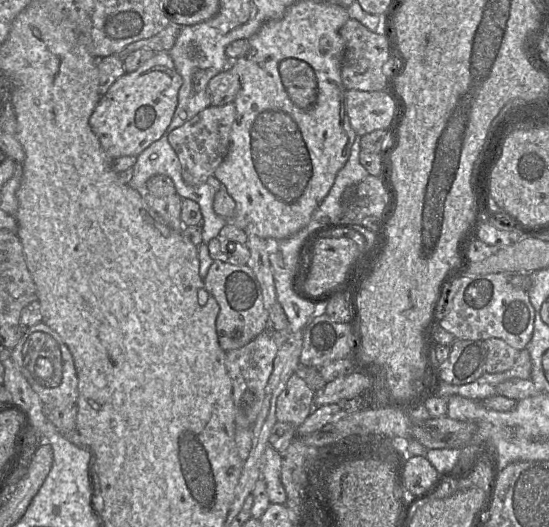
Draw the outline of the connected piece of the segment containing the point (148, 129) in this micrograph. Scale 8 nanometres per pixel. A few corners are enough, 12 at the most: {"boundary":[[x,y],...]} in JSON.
{"boundary":[[169,51],[121,75],[89,124],[110,158],[138,156],[172,121]]}

